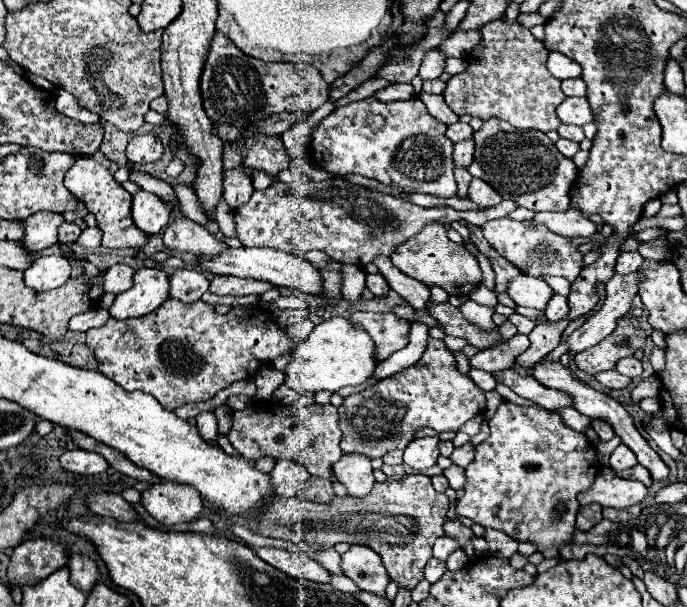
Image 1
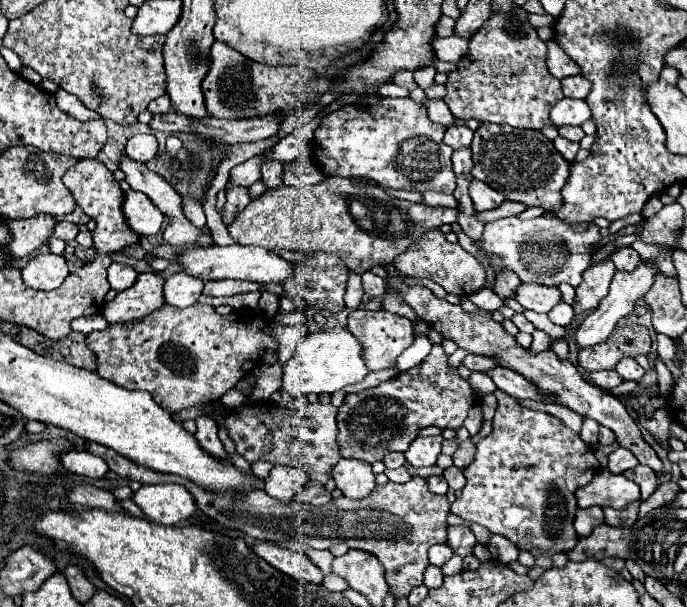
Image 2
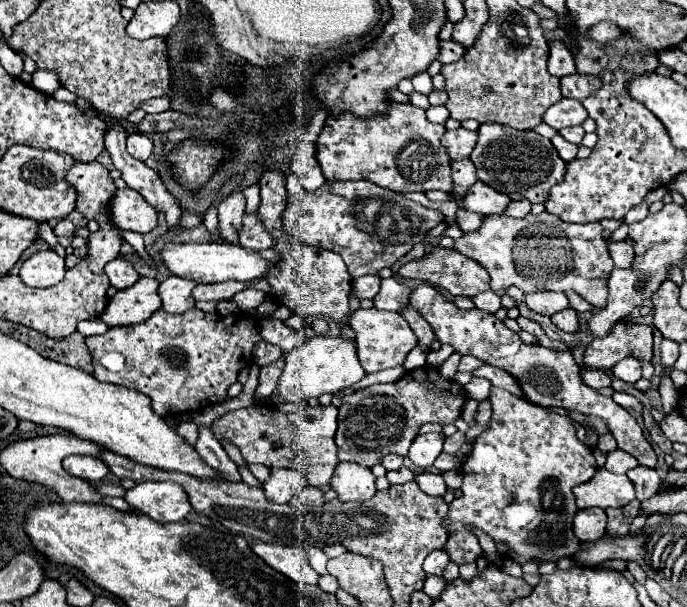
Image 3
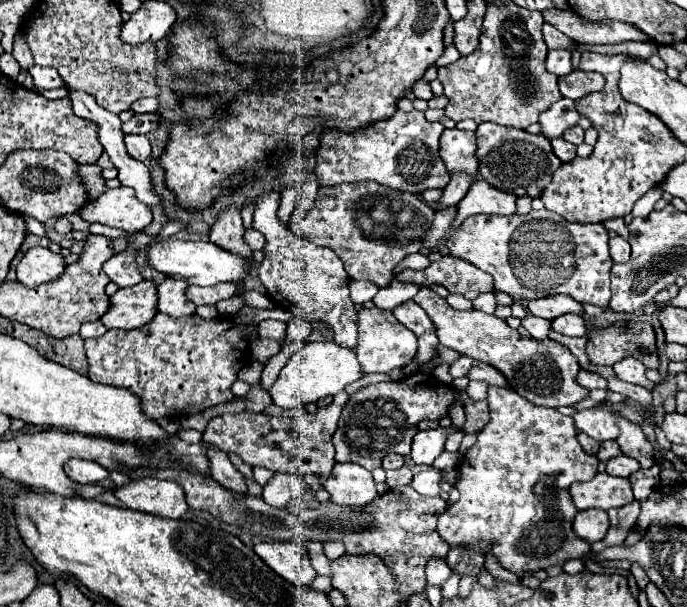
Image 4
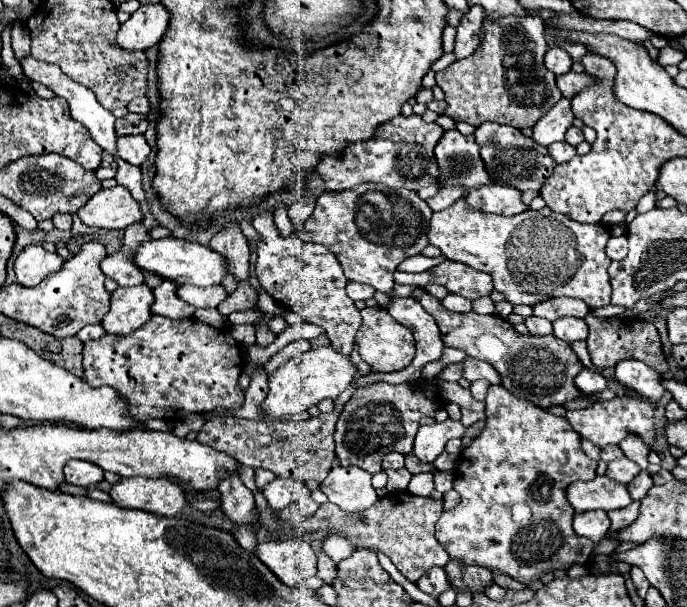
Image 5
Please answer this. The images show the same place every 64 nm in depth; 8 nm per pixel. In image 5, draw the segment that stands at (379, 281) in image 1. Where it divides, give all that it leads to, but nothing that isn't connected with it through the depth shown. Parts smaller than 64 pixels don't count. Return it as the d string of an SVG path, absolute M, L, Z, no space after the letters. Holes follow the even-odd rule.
M348 282L346 292L348 292L348 296L350 296L354 302L358 302L358 300L368 300L368 298L372 298L376 290L374 290L372 286L368 286L368 284L360 284L360 282Z

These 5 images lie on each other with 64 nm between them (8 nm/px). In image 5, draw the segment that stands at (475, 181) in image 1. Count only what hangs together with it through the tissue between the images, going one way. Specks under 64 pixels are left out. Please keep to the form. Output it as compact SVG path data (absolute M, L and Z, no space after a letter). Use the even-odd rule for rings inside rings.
M484 184L484 186L468 192L464 200L466 200L468 208L472 208L472 210L500 214L500 216L514 216L514 214L520 214L526 210L520 196L522 194L516 188Z

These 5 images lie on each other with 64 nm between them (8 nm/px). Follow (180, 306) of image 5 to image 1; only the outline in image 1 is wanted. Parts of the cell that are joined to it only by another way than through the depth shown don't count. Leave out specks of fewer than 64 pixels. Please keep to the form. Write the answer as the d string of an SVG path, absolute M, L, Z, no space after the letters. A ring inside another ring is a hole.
M176 270L170 276L170 298L178 298L182 302L196 302L208 290L208 284L210 282L198 270Z

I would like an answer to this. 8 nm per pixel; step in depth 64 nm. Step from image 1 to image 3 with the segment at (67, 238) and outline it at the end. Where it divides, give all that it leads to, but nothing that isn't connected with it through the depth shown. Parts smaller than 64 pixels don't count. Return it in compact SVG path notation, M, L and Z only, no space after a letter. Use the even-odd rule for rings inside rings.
M66 218L58 220L58 224L56 224L56 228L54 228L54 234L56 234L58 238L62 238L62 236L64 236L64 238L72 238L74 232L76 232L74 224L72 224L70 220L66 220Z

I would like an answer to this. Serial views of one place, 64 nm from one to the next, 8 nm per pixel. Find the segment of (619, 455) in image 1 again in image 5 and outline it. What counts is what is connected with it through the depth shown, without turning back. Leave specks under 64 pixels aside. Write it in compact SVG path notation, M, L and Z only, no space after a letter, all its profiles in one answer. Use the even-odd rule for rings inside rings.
M626 456L618 458L618 460L612 460L608 464L608 470L606 470L606 476L620 482L620 484L628 484L636 474L640 472L640 466L632 460L628 460Z

